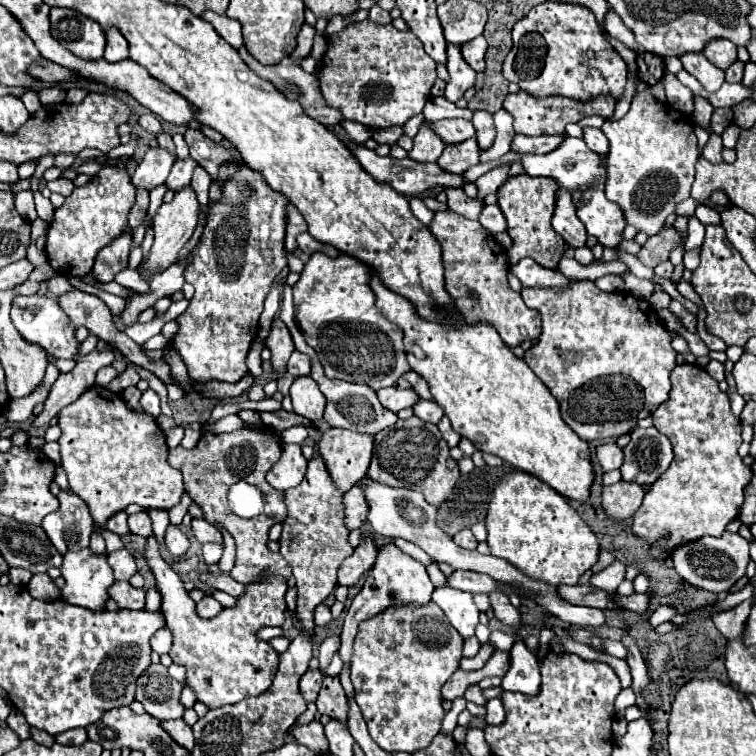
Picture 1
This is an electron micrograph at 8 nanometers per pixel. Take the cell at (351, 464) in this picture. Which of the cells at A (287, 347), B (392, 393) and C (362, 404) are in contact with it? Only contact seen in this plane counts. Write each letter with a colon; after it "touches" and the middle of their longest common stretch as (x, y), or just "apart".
A: apart
B: apart
C: touches (353, 430)

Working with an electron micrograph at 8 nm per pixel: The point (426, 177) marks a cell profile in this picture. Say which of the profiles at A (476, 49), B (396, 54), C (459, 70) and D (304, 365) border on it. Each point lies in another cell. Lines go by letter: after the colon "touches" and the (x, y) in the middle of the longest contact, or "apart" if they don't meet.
A: apart
B: apart
C: apart
D: apart

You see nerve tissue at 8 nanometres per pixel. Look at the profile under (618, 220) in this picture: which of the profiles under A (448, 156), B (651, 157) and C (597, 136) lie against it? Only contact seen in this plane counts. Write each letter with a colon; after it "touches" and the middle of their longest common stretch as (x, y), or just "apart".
A: touches (471, 167)
B: touches (610, 198)
C: touches (590, 148)

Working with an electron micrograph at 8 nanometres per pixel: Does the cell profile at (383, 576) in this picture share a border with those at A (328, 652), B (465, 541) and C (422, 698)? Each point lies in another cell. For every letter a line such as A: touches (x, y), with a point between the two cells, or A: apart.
A: touches (340, 642)
B: apart
C: touches (375, 615)

